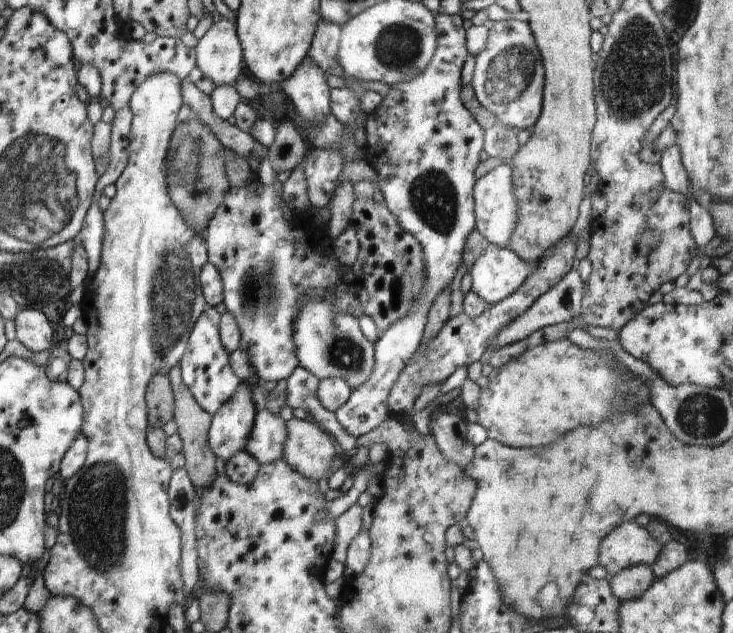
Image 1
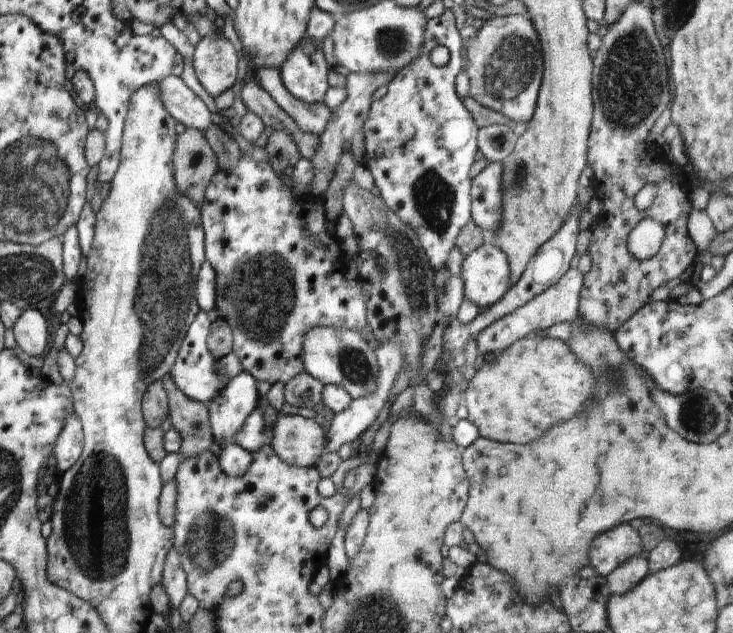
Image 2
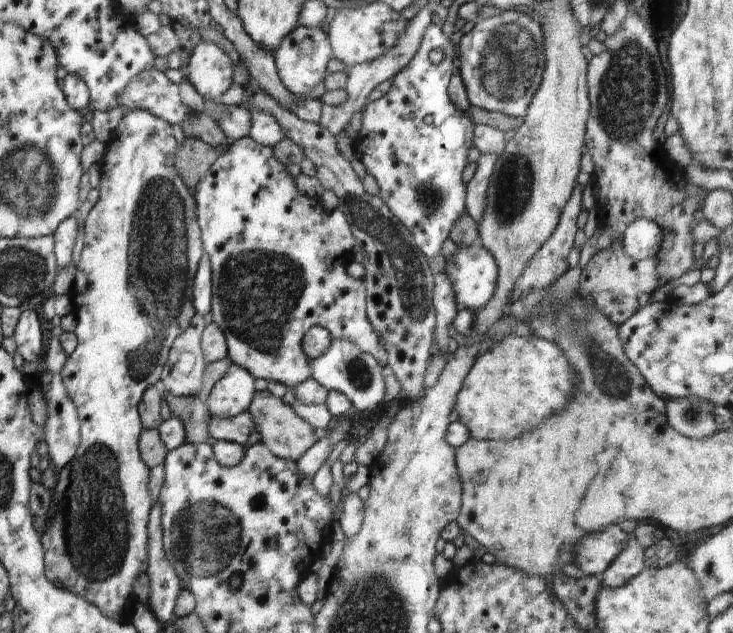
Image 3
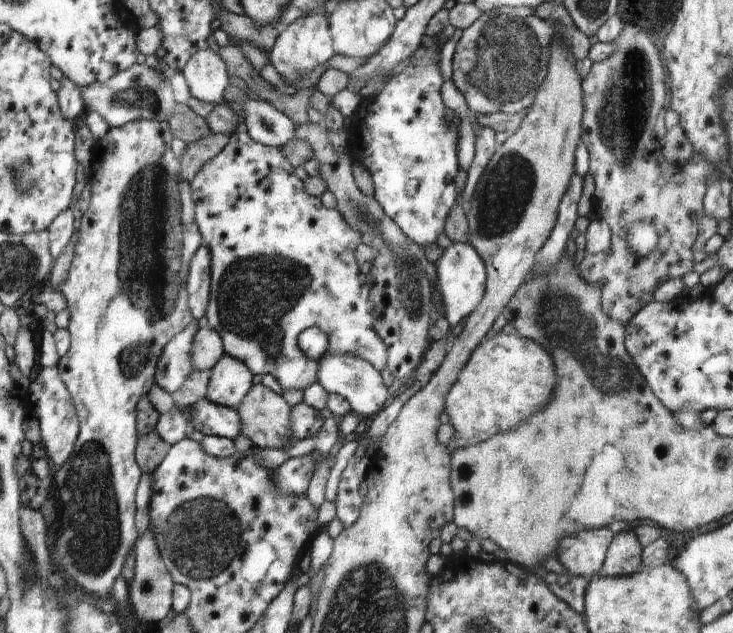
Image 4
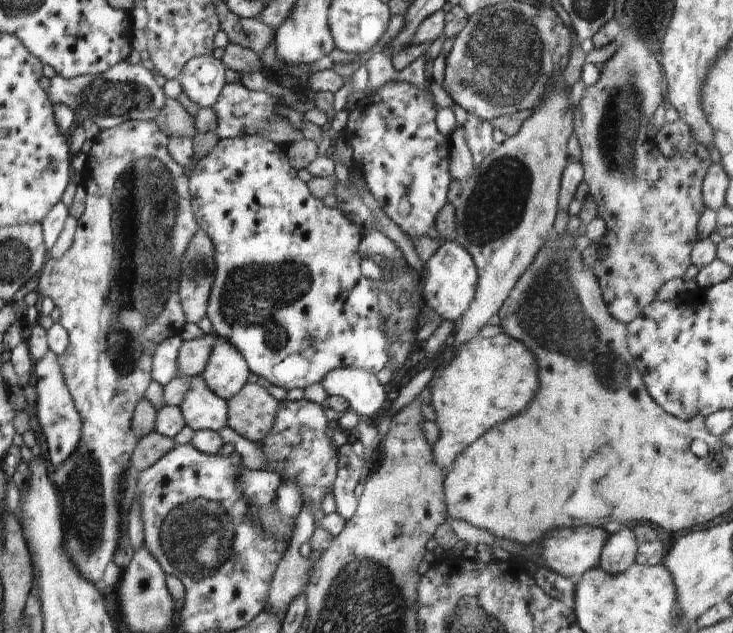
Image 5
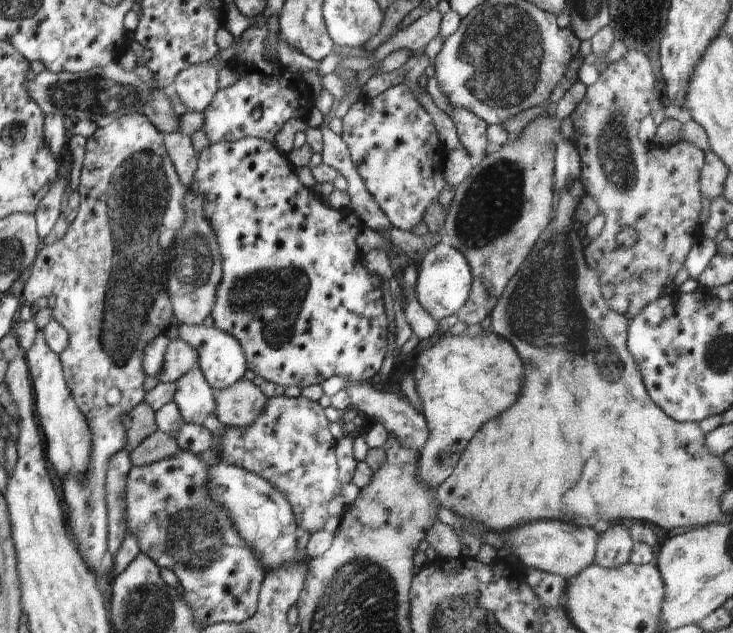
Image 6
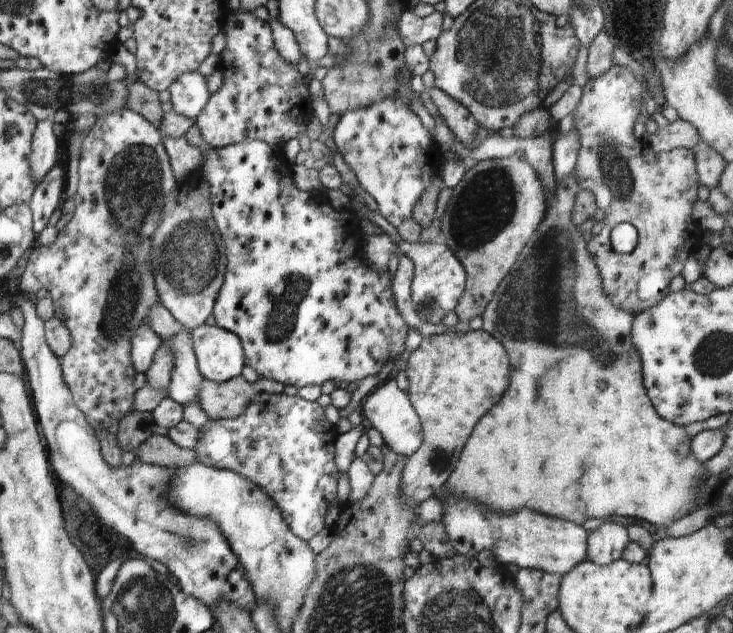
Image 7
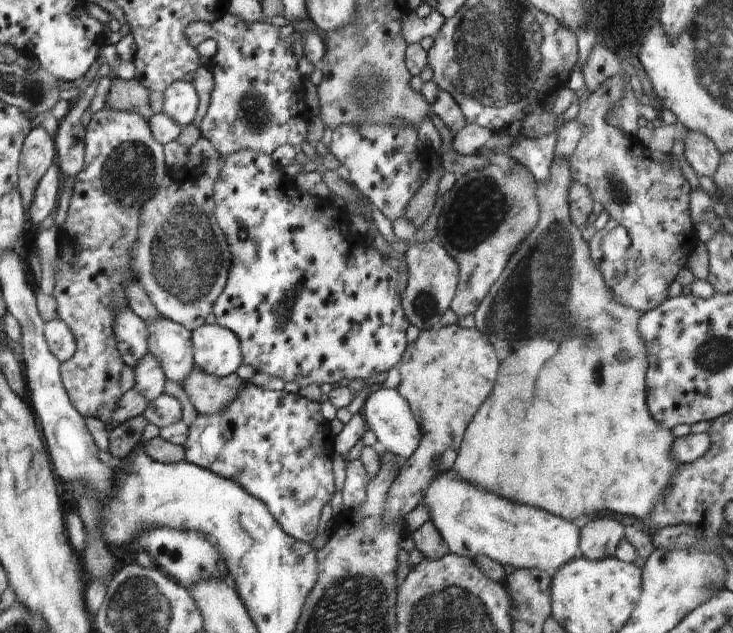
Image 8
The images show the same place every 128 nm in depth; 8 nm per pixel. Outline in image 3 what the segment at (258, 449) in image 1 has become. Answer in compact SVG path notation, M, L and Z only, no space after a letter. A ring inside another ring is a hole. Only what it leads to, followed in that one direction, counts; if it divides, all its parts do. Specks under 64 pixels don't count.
M248 411L233 417L221 419L210 416L208 421L209 436L216 440L232 441L244 446L251 432L255 431L255 424Z

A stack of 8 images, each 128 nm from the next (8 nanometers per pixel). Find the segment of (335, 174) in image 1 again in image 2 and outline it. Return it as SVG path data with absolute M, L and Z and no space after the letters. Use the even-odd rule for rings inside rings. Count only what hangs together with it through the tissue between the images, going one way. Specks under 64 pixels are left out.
M372 71L371 73L349 73L346 76L346 100L330 111L329 118L323 131L319 134L319 147L310 160L315 168L315 175L313 178L313 190L308 195L309 197L321 198L323 192L329 185L329 180L333 176L335 166L339 161L340 155L344 150L344 142L351 139L351 153L354 160L358 164L362 164L365 150L364 144L364 128L363 124L366 122L366 117L369 113L372 102L372 94L380 88L383 84L388 84L395 75L394 71Z

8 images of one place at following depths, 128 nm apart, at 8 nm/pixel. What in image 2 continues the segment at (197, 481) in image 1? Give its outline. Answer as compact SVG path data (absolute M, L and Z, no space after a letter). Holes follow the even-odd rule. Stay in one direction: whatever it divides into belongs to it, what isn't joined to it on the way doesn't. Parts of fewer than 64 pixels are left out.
M165 374L161 381L169 402L169 417L172 426L180 433L180 456L188 458L204 452L212 444L213 432L208 424L209 408L206 404L193 401L176 388L171 374Z

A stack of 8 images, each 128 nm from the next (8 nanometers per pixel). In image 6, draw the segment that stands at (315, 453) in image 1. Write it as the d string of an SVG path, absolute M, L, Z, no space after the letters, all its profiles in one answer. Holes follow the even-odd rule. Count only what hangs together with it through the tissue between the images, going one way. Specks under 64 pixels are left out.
M244 377L228 388L213 389L213 393L213 413L225 427L245 427L252 424L267 401L266 395Z

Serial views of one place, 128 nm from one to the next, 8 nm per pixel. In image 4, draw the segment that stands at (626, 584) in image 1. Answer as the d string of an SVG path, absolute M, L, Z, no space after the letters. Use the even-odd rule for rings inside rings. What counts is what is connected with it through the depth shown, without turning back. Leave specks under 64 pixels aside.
M634 530L615 534L608 545L600 575L605 577L623 577L640 570L643 546L639 543Z

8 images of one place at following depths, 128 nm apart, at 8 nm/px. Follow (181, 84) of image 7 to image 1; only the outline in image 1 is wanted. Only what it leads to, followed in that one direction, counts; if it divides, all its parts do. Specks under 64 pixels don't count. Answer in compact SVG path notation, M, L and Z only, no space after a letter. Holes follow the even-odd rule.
M222 16L218 22L214 22L208 32L198 40L196 50L196 65L200 72L212 80L212 84L218 87L222 84L234 86L242 77L243 51L236 32L236 22L232 22L227 17Z

